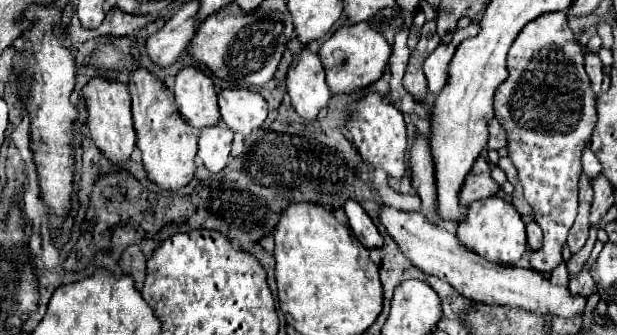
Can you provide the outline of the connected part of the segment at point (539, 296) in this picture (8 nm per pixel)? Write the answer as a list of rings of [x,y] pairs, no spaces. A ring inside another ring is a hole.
[[[382,205],[378,219],[384,225],[386,233],[396,241],[400,251],[412,261],[420,271],[434,275],[450,283],[462,297],[484,303],[484,305],[504,305],[504,307],[522,307],[524,311],[536,315],[558,315],[558,317],[584,317],[586,297],[570,295],[562,285],[552,285],[550,279],[534,269],[508,267],[484,261],[480,255],[468,251],[458,239],[456,233],[446,231],[440,223],[434,223],[422,213],[406,213],[388,205]]]

